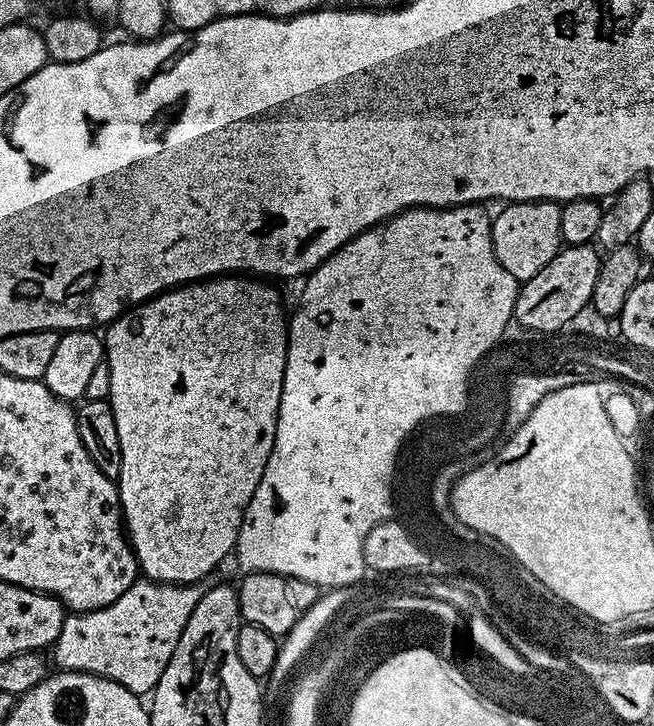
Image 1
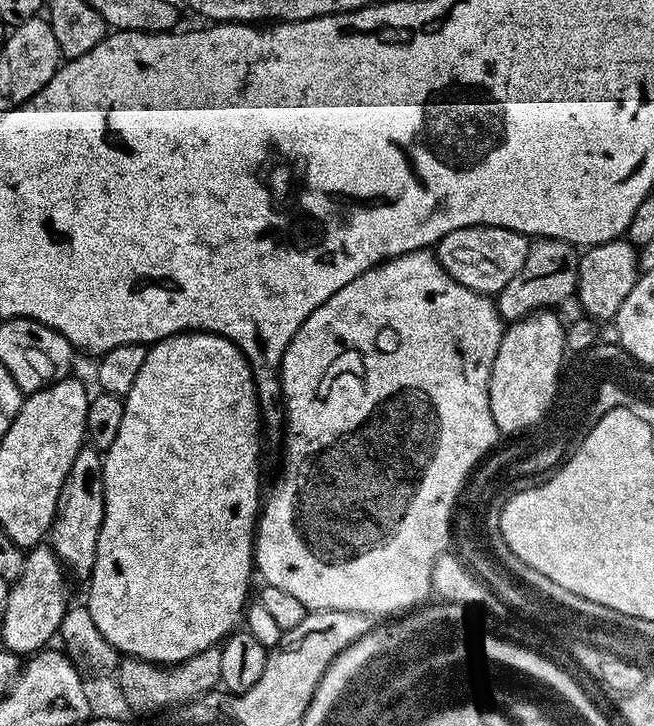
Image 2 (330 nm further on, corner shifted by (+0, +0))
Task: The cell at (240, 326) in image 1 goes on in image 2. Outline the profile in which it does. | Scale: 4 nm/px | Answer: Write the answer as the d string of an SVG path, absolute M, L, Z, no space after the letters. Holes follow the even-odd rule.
M181 332L178 336L168 336L165 340L158 340L148 348L146 362L142 362L142 370L134 386L130 386L127 396L123 397L124 413L122 414L122 426L118 430L118 438L114 438L114 446L110 446L104 453L104 517L102 518L102 530L98 534L98 546L96 547L96 561L90 577L88 588L88 601L86 607L90 618L94 618L94 626L110 642L117 653L125 657L136 657L148 660L154 664L171 665L182 663L206 650L207 647L219 645L241 623L242 613L245 611L248 597L248 583L254 577L254 545L256 542L256 530L258 517L262 511L262 492L260 496L260 440L262 444L262 425L260 422L260 404L256 400L256 384L252 380L252 367L248 364L248 357L240 351L237 344L232 344L225 336L216 336L213 332Z

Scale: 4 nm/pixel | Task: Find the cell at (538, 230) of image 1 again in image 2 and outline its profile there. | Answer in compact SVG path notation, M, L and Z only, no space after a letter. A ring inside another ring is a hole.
M479 224L446 234L446 238L435 245L434 251L438 262L446 270L446 274L454 278L454 282L475 292L495 294L504 289L506 282L510 282L510 278L514 278L518 270L522 270L529 243L529 237L522 232Z

